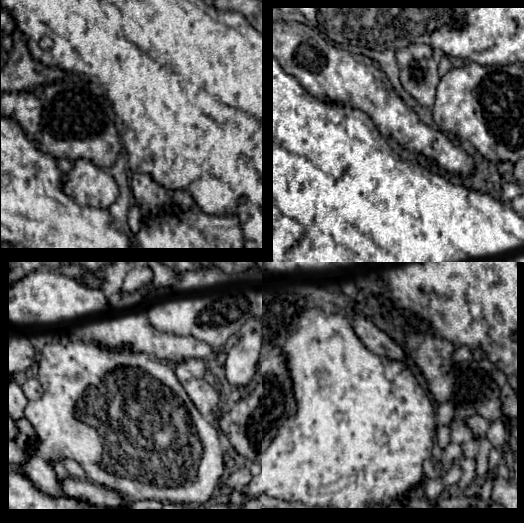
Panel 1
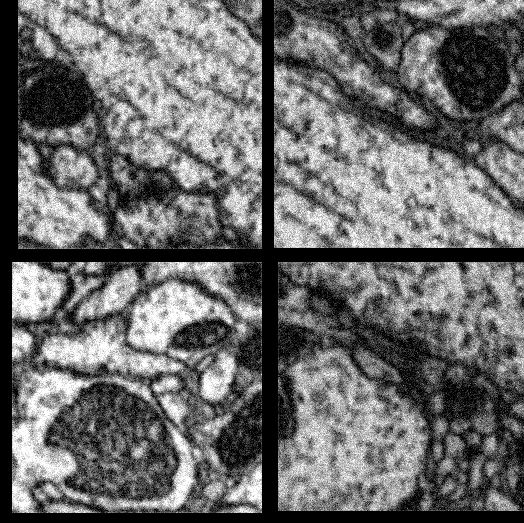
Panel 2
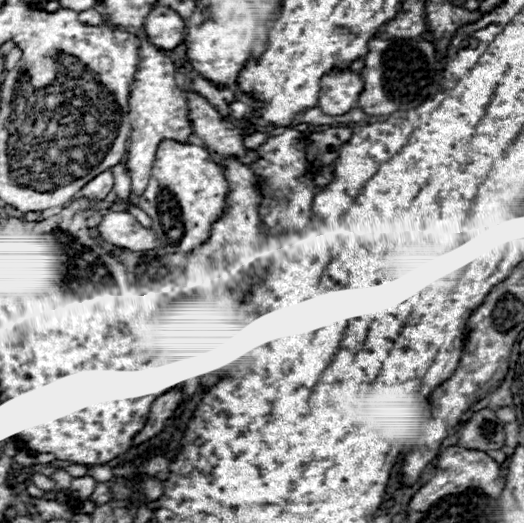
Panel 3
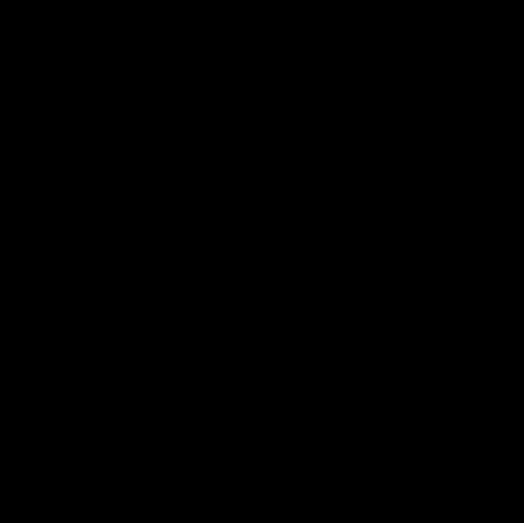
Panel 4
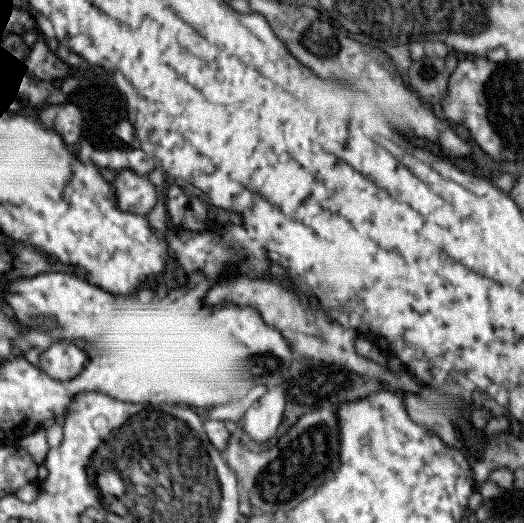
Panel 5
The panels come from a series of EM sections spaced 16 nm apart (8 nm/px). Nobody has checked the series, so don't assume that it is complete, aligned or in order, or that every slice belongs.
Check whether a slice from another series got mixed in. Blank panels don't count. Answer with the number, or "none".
none

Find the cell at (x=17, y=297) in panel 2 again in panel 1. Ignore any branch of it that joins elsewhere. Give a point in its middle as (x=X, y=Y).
(x=53, y=309)

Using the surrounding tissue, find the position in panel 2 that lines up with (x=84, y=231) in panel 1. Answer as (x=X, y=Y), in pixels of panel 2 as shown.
(x=62, y=212)

